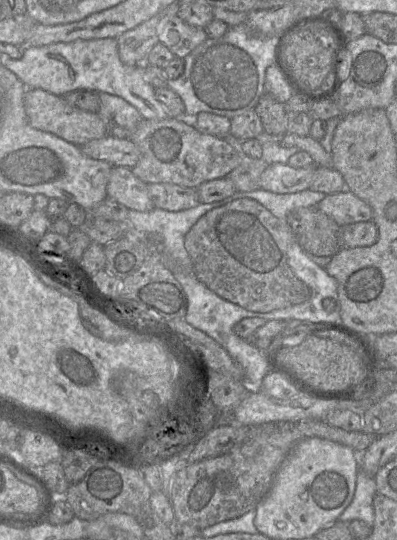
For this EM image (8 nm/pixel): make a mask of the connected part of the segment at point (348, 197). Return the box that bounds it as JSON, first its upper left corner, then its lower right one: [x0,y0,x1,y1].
[317,190,373,227]

